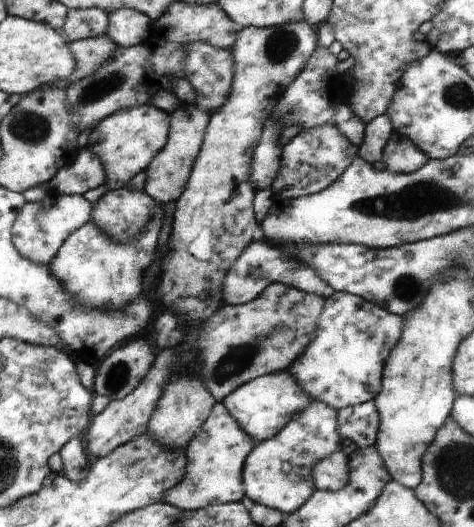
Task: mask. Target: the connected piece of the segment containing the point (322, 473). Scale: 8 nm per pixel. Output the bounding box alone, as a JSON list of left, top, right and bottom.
[313,451,351,491]

